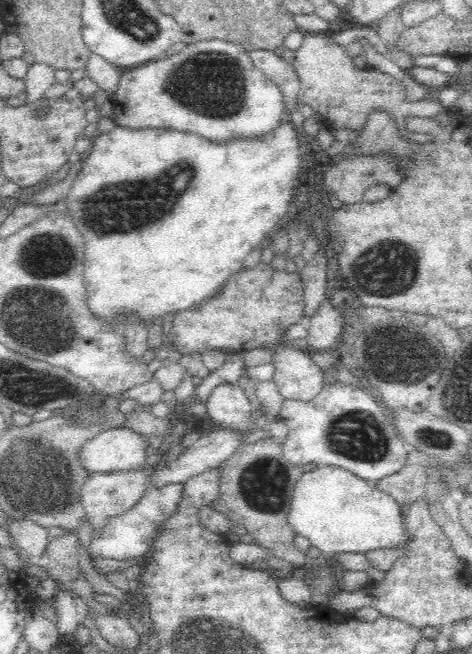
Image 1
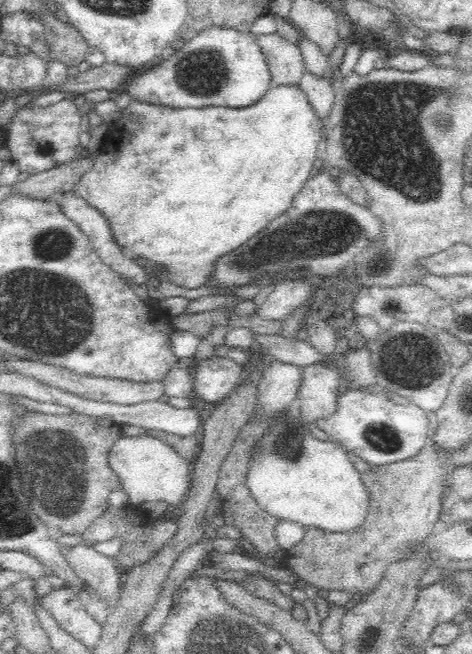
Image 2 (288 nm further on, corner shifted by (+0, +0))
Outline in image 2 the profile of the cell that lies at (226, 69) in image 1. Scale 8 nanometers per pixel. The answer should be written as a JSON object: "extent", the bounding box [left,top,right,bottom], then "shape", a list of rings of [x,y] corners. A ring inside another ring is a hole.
{"extent":[122,28,272,110],"shape":[[[208,28],[196,36],[184,38],[182,48],[158,66],[138,76],[132,74],[122,92],[128,92],[132,102],[172,110],[248,110],[250,106],[256,106],[272,86],[270,66],[250,32],[242,34],[230,28]]]}

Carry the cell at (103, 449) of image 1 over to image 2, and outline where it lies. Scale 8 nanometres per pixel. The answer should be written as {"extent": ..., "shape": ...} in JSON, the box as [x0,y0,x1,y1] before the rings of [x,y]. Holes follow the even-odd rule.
{"extent":[108,436,192,512],"shape":[[[120,436],[110,448],[108,448],[108,466],[122,482],[122,488],[130,494],[130,504],[144,504],[144,502],[168,502],[174,512],[182,506],[186,500],[186,494],[192,486],[190,472],[184,458],[176,454],[174,448],[170,448],[166,442],[154,438],[154,436]]]}

